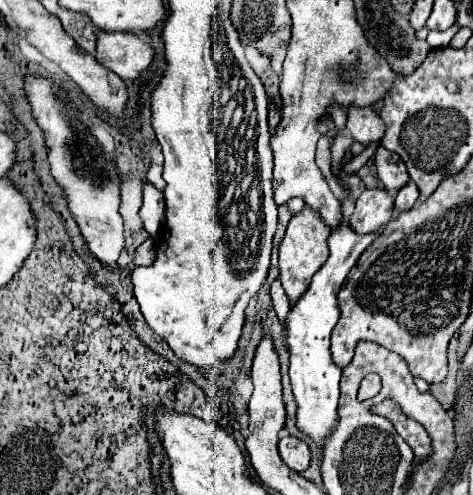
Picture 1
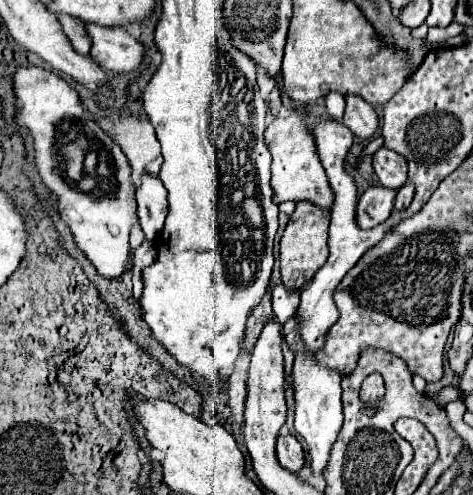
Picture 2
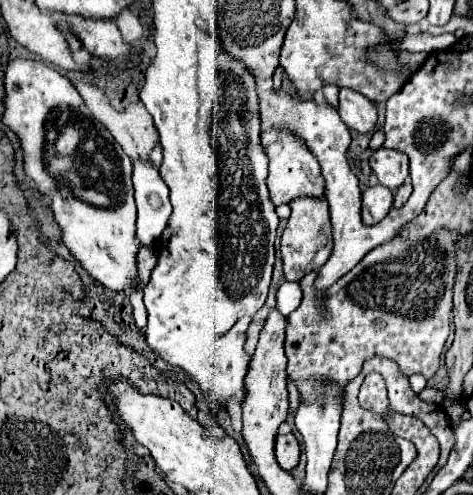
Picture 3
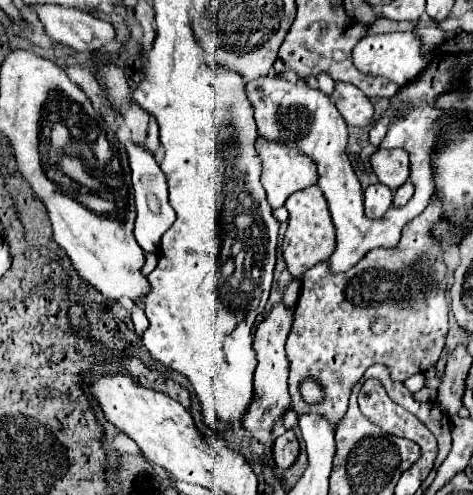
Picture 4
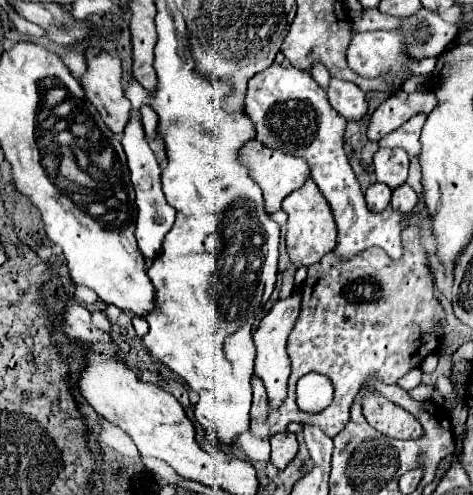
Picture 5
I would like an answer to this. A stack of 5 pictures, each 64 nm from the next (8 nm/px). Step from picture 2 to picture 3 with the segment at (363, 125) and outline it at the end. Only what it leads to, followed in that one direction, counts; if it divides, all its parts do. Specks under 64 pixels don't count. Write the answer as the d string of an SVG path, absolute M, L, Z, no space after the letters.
M350 88L340 90L338 114L350 130L356 130L360 134L368 134L376 126L376 108L374 108L374 104L368 98L364 98L360 92L350 90Z

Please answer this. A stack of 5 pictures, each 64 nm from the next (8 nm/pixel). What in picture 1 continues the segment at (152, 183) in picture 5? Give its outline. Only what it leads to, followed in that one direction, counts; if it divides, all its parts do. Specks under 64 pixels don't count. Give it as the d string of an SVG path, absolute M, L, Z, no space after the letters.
M146 184L144 186L144 204L140 208L140 218L152 238L156 238L164 228L164 210L166 210L164 194L158 192L152 184Z

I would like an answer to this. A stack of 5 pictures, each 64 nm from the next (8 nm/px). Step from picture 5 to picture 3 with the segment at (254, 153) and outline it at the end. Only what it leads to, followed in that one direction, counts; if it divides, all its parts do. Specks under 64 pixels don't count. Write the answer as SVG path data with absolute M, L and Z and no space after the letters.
M270 128L268 132L262 132L262 146L270 158L270 174L268 174L268 190L270 190L270 200L280 206L288 204L294 198L300 196L314 196L322 198L324 196L324 178L320 172L318 160L292 136L292 132L284 132L284 128Z

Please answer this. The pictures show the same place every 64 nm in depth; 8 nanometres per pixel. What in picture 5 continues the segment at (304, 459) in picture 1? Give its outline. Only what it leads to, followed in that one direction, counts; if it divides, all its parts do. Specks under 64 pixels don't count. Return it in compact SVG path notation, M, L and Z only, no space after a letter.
M280 432L276 436L270 438L272 442L272 454L270 454L270 462L278 468L284 470L290 460L294 460L296 452L298 452L298 442L296 436L292 432Z

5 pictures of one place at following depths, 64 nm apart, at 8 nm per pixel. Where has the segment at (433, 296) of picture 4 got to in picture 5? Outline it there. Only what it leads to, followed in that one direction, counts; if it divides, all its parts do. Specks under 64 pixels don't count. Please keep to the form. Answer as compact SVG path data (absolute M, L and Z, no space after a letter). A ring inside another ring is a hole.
M414 222L402 232L402 246L404 254L400 260L392 260L382 248L368 248L362 254L354 256L352 260L338 260L334 252L328 252L324 260L312 264L308 268L306 282L302 284L302 312L294 324L287 341L287 353L292 360L292 374L288 380L288 396L280 408L272 408L268 404L268 396L264 384L254 376L254 404L252 404L252 422L250 432L258 438L272 438L274 434L286 430L288 422L308 422L320 426L328 436L336 436L350 418L350 404L354 396L364 386L366 378L376 376L386 384L396 384L406 372L420 366L426 356L434 354L440 346L442 332L446 326L446 312L438 298L434 296L434 282L432 282L432 260L430 252L420 244L420 224ZM308 372L324 374L332 380L334 386L334 400L322 412L302 412L296 404L296 382L300 376Z

